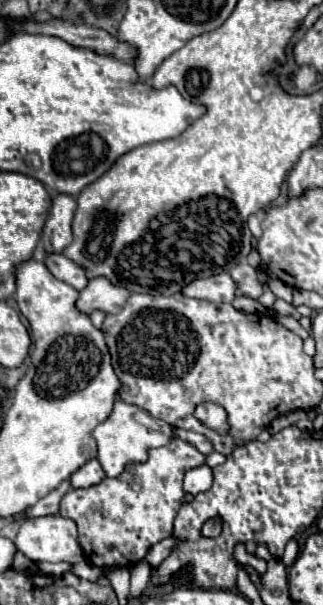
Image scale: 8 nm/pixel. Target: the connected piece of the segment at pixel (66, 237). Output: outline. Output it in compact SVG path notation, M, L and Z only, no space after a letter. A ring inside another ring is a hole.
M58 194L52 202L46 226L42 230L44 252L62 252L72 242L72 218L76 210L76 200L68 194Z

